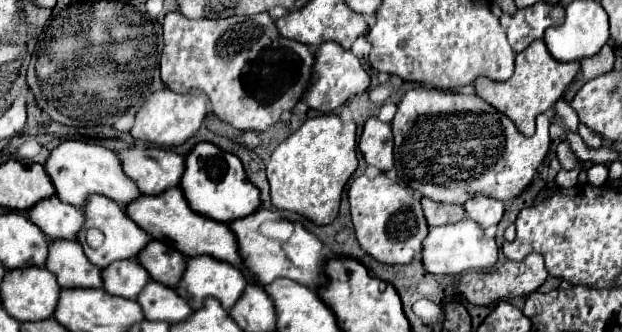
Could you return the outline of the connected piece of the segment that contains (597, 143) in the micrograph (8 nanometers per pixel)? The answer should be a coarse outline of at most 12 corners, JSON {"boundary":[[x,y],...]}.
{"boundary":[[580,125],[578,133],[588,149],[602,147],[602,137]]}

